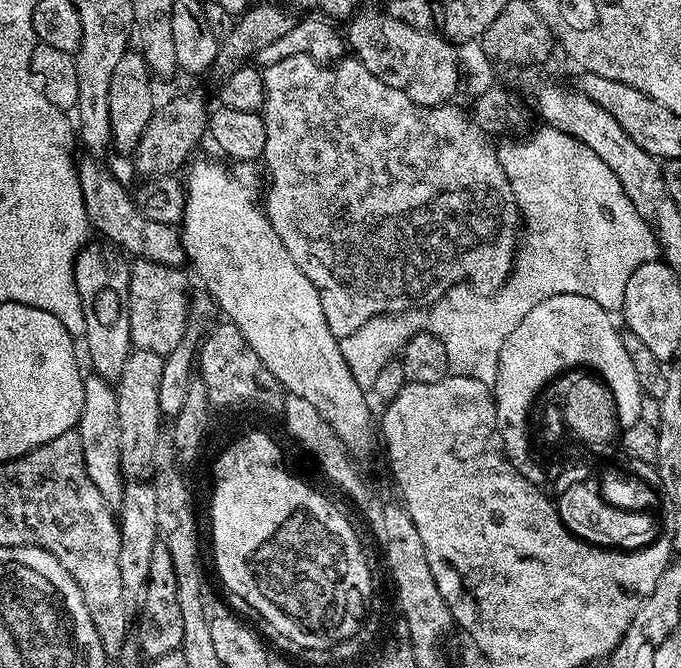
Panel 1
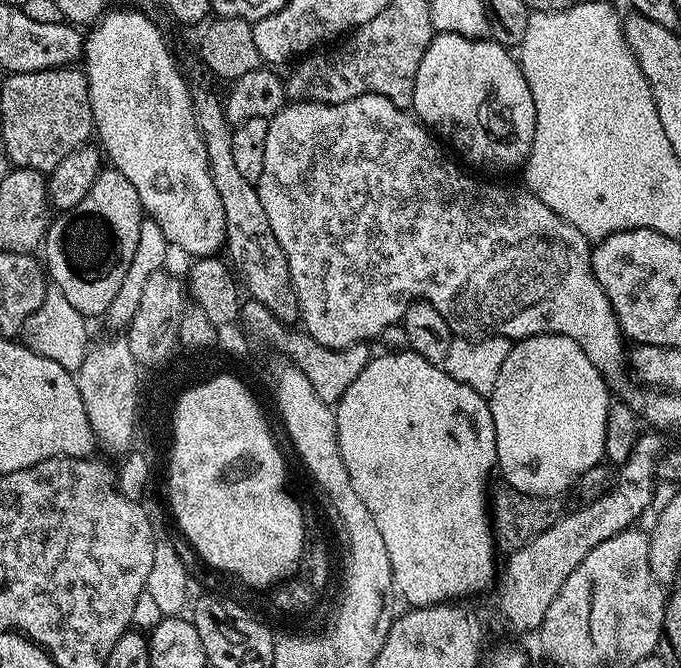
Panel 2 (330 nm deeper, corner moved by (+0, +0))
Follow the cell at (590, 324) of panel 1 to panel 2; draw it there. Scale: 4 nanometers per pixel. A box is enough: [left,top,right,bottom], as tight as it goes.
[487,334,610,497]

